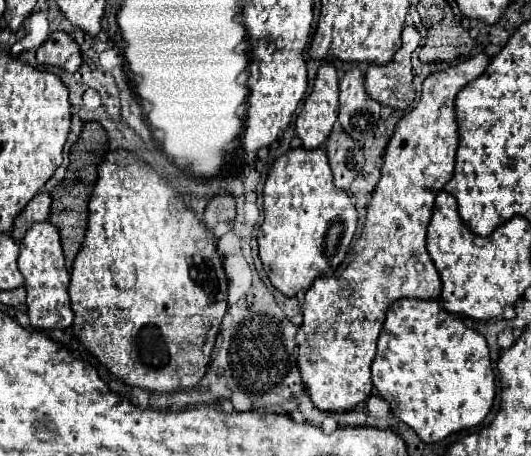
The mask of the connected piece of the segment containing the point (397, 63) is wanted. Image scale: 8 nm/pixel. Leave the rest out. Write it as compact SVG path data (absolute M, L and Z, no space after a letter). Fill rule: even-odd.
M404 25L402 47L398 55L386 65L368 65L366 69L366 91L372 99L392 109L406 109L414 101L412 85L412 63L410 57L420 43L420 31L414 25Z

